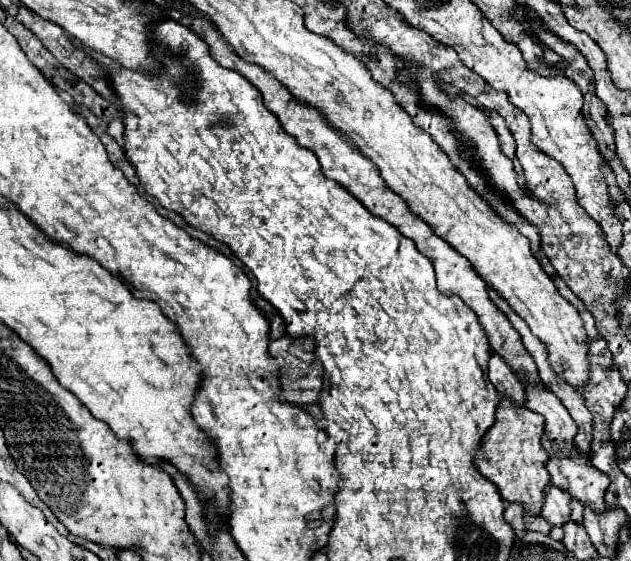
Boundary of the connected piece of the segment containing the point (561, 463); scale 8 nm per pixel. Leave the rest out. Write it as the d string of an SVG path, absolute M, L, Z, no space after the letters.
M573 449L569 455L555 451L545 467L551 475L553 485L565 487L571 497L591 505L591 509L595 509L597 513L605 511L603 495L611 481L603 471L593 467L589 459L585 459L577 449Z

